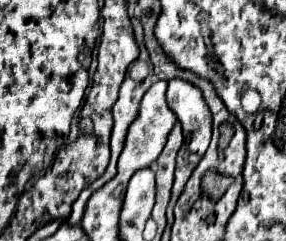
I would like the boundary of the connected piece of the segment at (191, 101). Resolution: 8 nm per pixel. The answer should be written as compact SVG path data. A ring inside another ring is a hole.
M173 78L169 80L167 102L183 126L185 140L197 138L197 144L207 148L211 140L211 110L201 90L187 80Z

